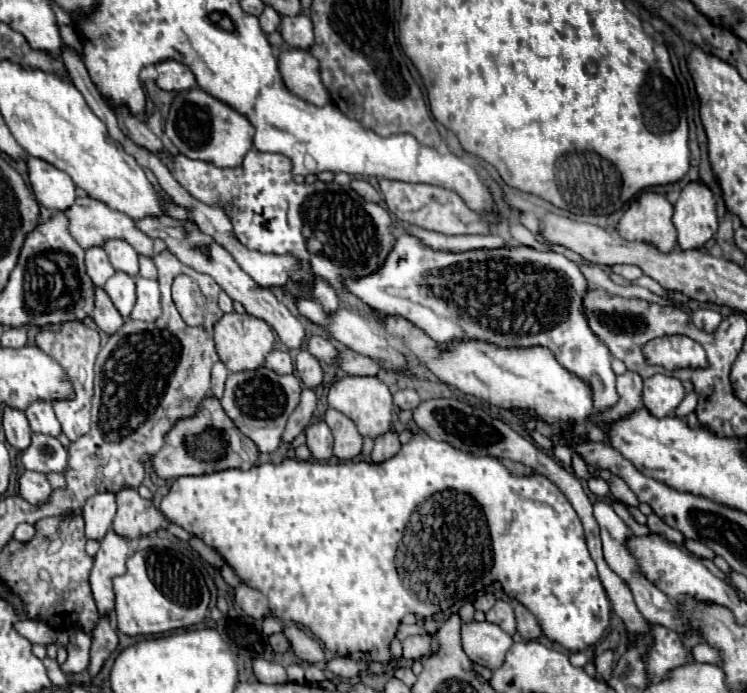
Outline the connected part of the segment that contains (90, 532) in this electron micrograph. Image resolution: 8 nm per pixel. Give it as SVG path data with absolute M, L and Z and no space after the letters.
M112 493L92 495L82 507L82 515L86 521L86 537L100 541L104 533L110 529L114 513L116 513L116 499Z

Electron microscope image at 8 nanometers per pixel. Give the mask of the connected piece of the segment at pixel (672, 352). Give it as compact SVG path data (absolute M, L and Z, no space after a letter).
M686 335L656 337L642 347L642 353L650 365L664 367L666 371L708 365L702 355L702 345Z

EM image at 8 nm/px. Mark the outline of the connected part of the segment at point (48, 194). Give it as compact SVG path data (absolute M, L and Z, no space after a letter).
M28 155L26 163L30 185L38 203L52 211L68 209L68 205L72 205L72 201L76 199L76 185L72 183L72 179L44 159Z

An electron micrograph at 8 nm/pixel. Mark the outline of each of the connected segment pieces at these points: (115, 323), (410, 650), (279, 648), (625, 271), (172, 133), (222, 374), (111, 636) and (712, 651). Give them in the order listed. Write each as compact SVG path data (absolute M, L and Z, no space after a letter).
M102 287L94 289L94 311L92 311L92 319L108 335L116 333L116 329L120 329L120 325L124 323L124 319L120 317L118 309L114 307L114 303L110 301L110 297L106 295L106 291Z
M420 633L408 637L404 643L404 659L422 659L432 651L432 635L430 633Z
M284 633L270 635L270 637L268 637L268 643L272 645L272 649L274 649L276 653L286 653L286 651L290 651L290 643L288 643L288 639L284 637Z
M614 265L612 269L614 269L614 273L626 277L626 279L630 279L630 281L634 281L634 279L638 279L638 277L642 275L642 269L636 267L636 265Z
M194 87L188 91L178 91L172 99L172 107L164 125L166 135L174 143L174 149L190 159L212 161L220 167L236 167L252 147L254 127L230 105L208 95L204 89Z
M218 361L214 367L212 367L212 395L220 399L220 395L224 393L224 381L228 377L228 369L222 361Z
M104 613L92 631L92 649L90 649L90 667L88 667L92 677L100 671L104 661L112 655L116 645L118 645L118 637L110 623L110 613Z
M702 643L702 645L694 647L694 649L692 649L692 655L694 655L694 659L700 661L700 663L712 663L712 665L718 665L718 667L722 665L722 655L720 655L720 651L718 651L716 647L708 645L708 643Z

